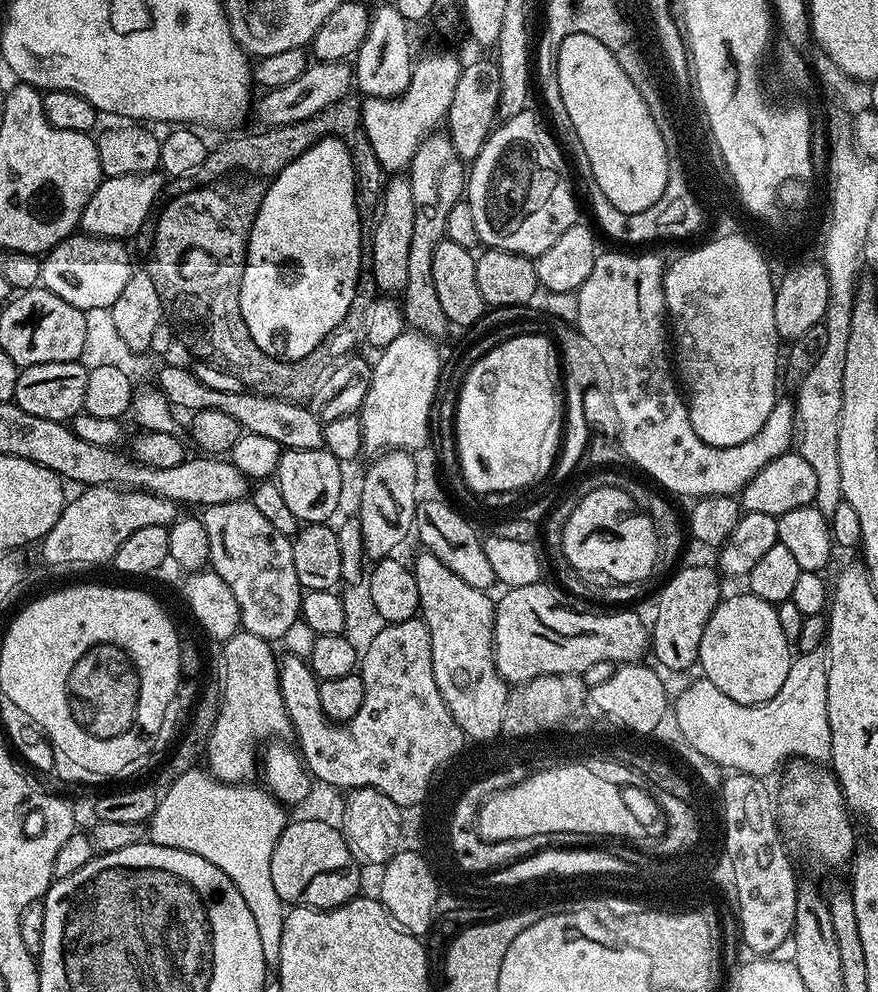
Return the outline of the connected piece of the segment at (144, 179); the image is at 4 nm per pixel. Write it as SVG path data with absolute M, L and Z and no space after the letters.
M159 171L101 179L98 190L94 190L90 202L86 202L86 210L82 210L79 231L89 236L101 236L104 240L127 241L127 236L134 235L147 222L148 215L149 220L153 215L156 199L160 196L160 180Z

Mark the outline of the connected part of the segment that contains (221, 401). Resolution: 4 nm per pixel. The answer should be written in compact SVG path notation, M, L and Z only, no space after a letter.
M168 366L161 370L157 387L165 394L173 407L182 407L186 412L216 409L222 414L230 415L238 422L243 431L260 434L271 438L283 449L318 449L324 445L324 427L319 415L304 404L294 404L282 399L260 396L249 391L212 390L200 382L193 371L178 366Z

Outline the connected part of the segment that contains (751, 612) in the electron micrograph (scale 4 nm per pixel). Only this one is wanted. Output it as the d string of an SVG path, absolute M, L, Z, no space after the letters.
M751 594L743 595L721 599L714 614L710 614L710 622L702 630L698 668L704 671L701 672L703 679L714 682L734 702L765 704L782 690L794 652L786 634L782 634L776 605Z

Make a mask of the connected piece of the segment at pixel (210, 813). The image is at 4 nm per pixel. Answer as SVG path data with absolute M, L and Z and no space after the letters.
M194 767L163 789L152 819L146 825L146 836L158 846L186 850L198 854L198 858L206 858L206 862L214 862L214 866L234 882L258 926L262 954L269 969L276 970L282 954L286 905L278 898L278 890L274 890L274 881L270 879L270 858L290 816L284 813L287 812L285 805L271 792L263 787L248 787L252 786L224 784L203 767Z

